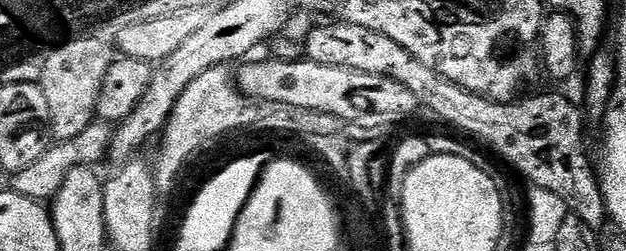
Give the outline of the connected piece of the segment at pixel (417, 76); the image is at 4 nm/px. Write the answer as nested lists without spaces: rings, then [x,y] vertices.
[[[347,21],[324,23],[308,35],[303,54],[318,65],[338,65],[346,69],[358,69],[375,75],[385,75],[410,89],[417,104],[444,123],[481,139],[493,147],[510,166],[521,171],[532,182],[533,188],[554,193],[564,202],[571,214],[577,215],[586,225],[600,229],[606,223],[604,194],[599,178],[594,174],[594,163],[588,160],[584,148],[582,111],[564,95],[535,95],[515,103],[493,103],[483,95],[475,95],[465,87],[459,87],[446,77],[434,73],[428,65],[422,65],[398,41],[390,41],[374,29],[354,25]]]

